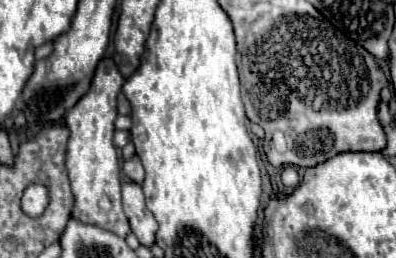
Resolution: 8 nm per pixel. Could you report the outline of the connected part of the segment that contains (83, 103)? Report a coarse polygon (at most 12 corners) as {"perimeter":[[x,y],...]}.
{"perimeter":[[102,58],[66,114],[72,218],[126,238],[112,142],[124,78]]}

